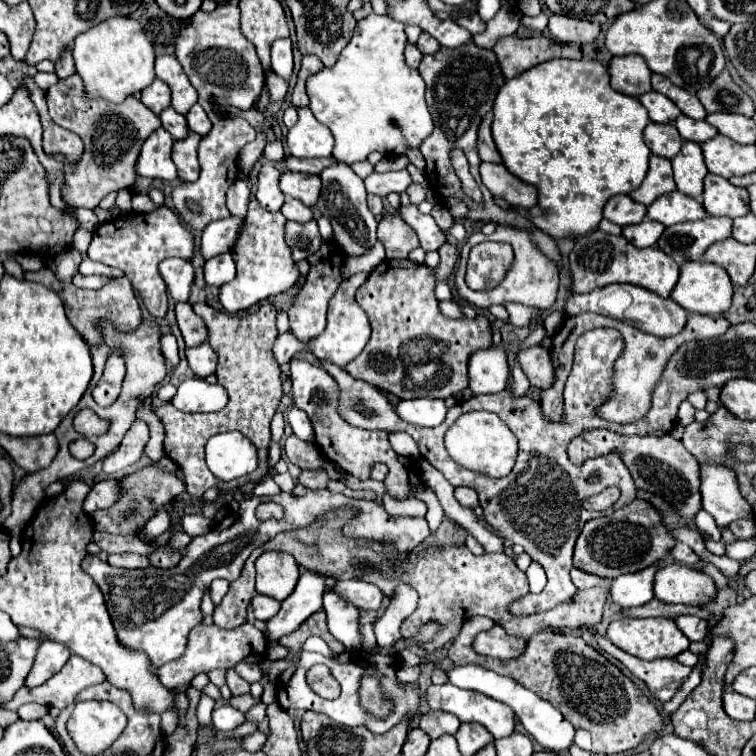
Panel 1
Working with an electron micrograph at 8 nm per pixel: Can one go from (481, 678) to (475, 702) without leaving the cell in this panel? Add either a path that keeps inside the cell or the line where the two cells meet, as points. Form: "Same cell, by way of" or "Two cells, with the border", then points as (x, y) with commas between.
Two cells, with the border (452, 683), (454, 686), (458, 686), (458, 688), (481, 692), (483, 695), (498, 700), (498, 702), (507, 704), (514, 710), (517, 721)

